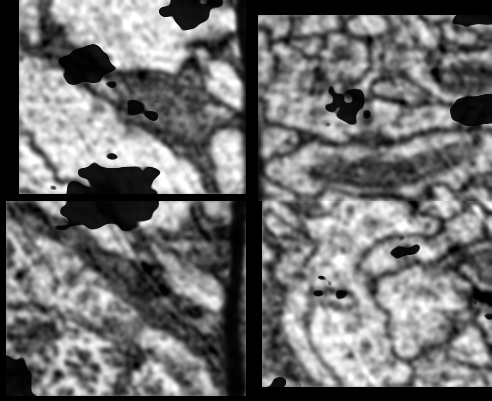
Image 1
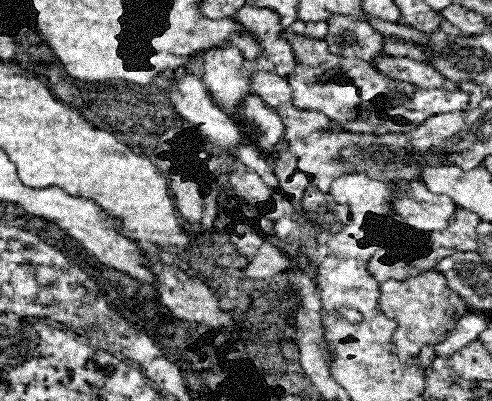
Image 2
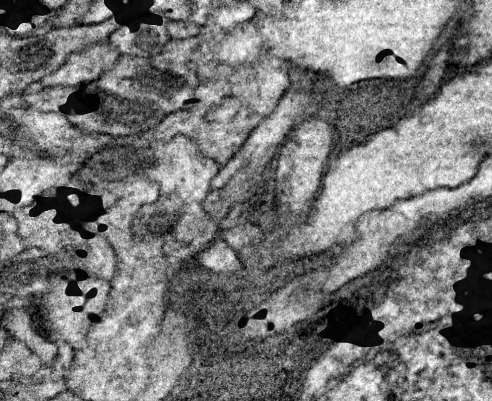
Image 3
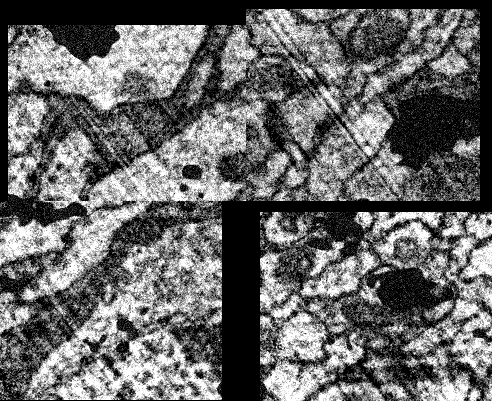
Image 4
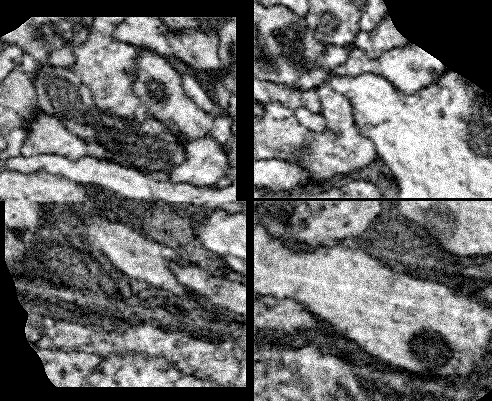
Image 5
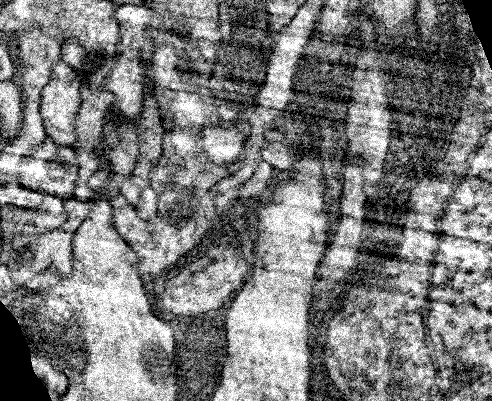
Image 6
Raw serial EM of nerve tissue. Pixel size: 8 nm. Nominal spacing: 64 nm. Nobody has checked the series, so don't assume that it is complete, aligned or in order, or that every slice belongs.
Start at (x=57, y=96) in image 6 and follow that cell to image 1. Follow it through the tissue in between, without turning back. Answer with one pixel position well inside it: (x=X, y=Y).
(x=399, y=88)

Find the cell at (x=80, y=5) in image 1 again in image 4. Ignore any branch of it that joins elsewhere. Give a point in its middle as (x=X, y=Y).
(x=138, y=50)

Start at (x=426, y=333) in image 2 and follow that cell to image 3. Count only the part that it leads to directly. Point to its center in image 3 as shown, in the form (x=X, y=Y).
(x=64, y=313)

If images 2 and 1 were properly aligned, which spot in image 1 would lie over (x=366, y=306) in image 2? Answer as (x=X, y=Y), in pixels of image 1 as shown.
(x=364, y=293)

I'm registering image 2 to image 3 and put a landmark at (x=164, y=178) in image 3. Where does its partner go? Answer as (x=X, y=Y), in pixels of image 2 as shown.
(x=327, y=178)

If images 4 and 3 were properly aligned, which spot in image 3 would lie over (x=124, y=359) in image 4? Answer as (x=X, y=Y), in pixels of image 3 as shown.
(x=395, y=360)

